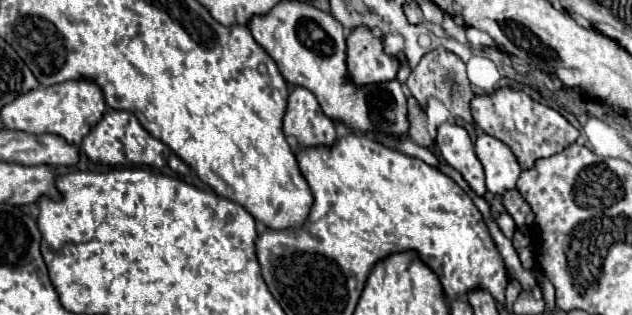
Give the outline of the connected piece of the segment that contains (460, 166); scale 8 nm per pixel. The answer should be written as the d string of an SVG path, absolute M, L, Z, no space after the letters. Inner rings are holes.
M445 122L437 128L437 146L443 156L443 160L453 166L457 172L463 174L463 178L469 182L469 186L477 192L477 196L485 196L485 176L483 166L475 156L473 142L467 134L467 130L459 124Z

